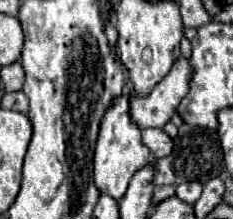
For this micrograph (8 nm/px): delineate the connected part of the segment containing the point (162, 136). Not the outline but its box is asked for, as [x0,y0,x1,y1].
[142,129,172,159]

